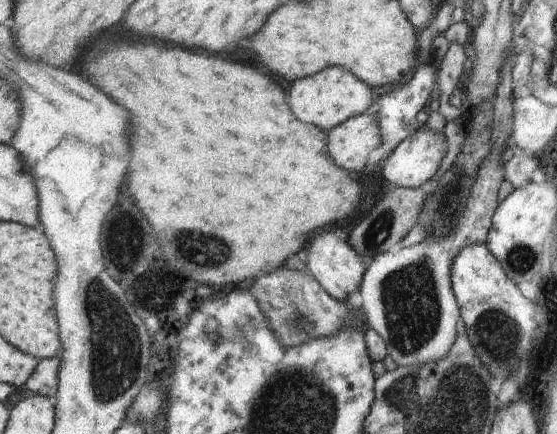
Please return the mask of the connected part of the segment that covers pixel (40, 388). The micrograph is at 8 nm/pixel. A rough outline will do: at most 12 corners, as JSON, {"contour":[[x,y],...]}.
{"contour":[[60,358],[41,359],[26,386],[55,401]]}

